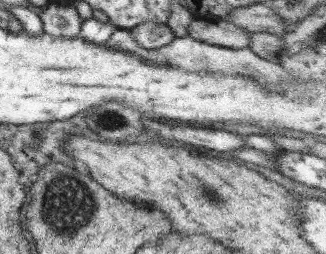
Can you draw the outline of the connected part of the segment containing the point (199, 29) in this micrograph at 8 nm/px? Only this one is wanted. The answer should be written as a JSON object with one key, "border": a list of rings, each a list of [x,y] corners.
{"border":[[[193,19],[187,26],[186,36],[215,46],[242,49],[249,44],[247,34],[228,20]]]}

